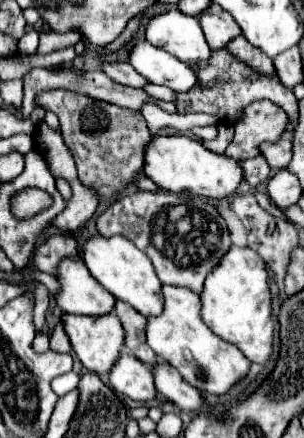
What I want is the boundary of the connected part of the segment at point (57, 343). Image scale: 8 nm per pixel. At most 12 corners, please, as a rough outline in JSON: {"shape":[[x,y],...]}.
{"shape":[[57,320],[51,348],[55,352],[71,352],[69,336]]}

